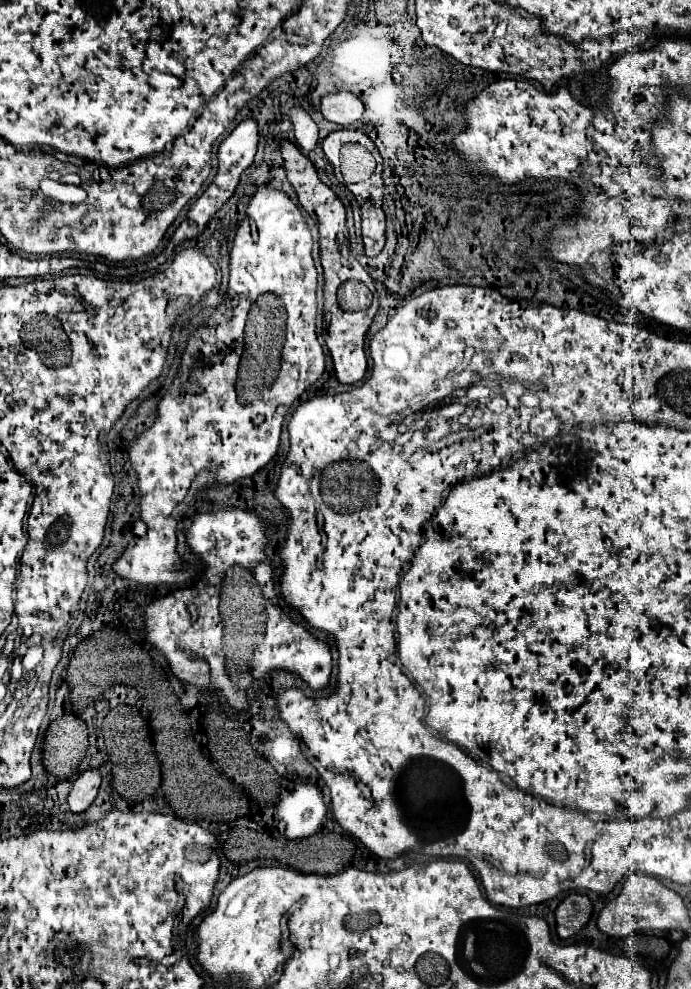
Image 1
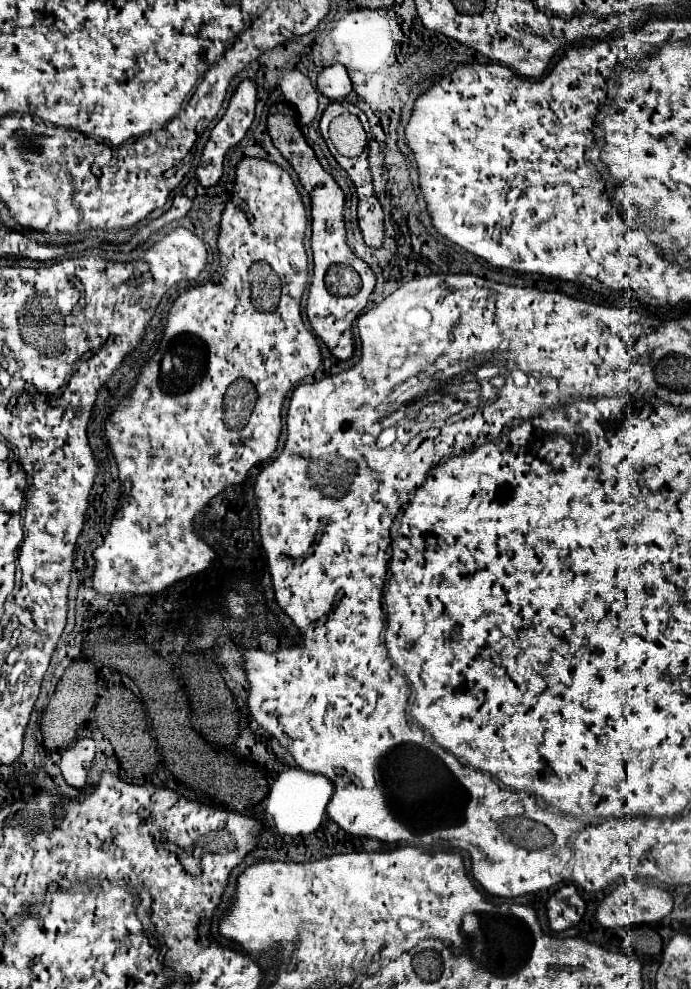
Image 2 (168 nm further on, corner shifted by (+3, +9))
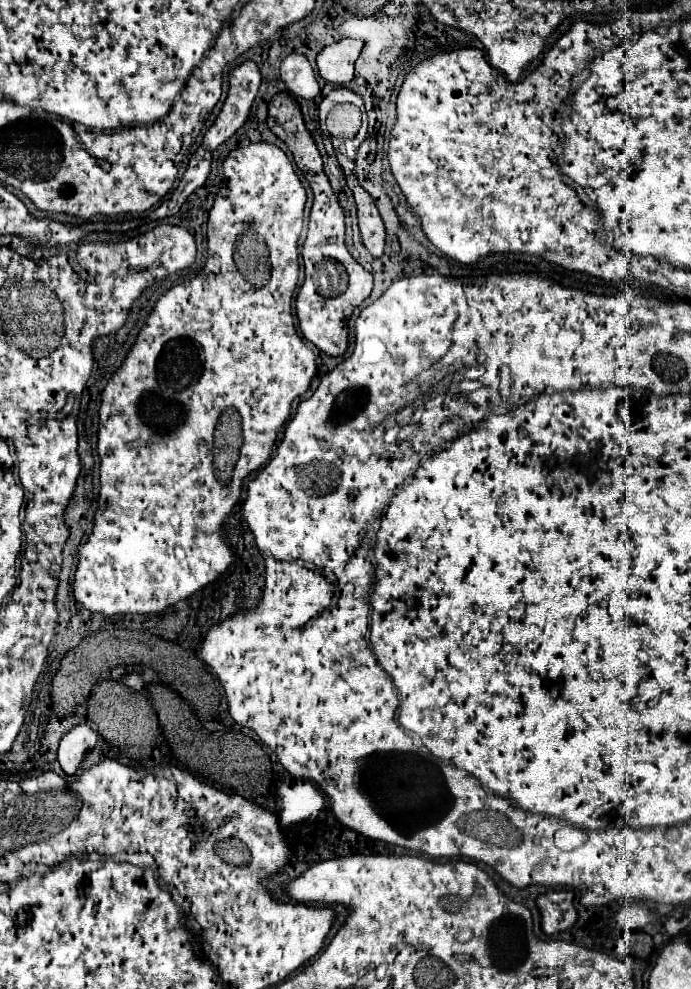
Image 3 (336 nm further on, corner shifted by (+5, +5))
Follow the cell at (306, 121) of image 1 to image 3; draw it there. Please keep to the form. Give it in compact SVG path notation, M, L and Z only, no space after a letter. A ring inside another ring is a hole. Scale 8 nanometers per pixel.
M291 53L281 61L281 79L287 91L297 99L315 99L319 95L319 75L311 67L309 59L299 53Z

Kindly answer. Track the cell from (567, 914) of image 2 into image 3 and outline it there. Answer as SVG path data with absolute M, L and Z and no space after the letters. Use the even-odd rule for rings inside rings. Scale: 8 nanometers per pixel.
M565 889L539 895L537 907L541 911L541 927L547 935L569 929L577 919L577 911L573 907L573 893Z

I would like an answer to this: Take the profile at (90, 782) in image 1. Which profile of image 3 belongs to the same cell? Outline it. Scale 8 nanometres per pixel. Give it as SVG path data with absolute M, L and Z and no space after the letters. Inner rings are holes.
M75 725L69 733L63 735L59 745L59 763L67 775L75 775L79 763L85 759L85 753L95 747L97 733L89 725Z

